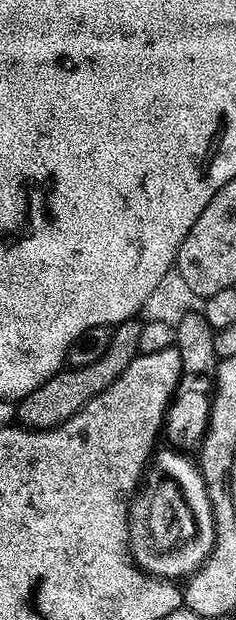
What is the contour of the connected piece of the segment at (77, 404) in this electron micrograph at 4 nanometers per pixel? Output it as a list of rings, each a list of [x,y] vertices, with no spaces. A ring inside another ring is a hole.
[[[133,317],[111,328],[108,352],[98,361],[94,361],[94,365],[61,370],[42,385],[38,385],[34,393],[19,400],[19,422],[34,431],[49,431],[51,427],[62,425],[74,413],[81,411],[91,399],[102,393],[102,389],[110,389],[110,385],[114,385],[114,381],[122,377],[126,365],[130,365],[130,361],[134,361],[140,354],[138,341],[142,337],[144,323],[138,320],[139,318]]]

